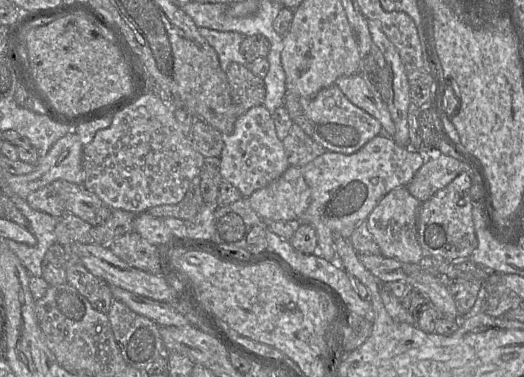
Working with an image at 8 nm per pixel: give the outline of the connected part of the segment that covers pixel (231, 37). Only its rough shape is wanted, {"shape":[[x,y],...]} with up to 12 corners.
{"shape":[[198,28],[215,49],[220,66],[227,71],[231,63],[249,67],[240,52],[245,35]]}

